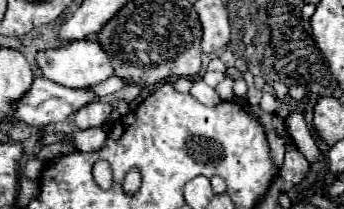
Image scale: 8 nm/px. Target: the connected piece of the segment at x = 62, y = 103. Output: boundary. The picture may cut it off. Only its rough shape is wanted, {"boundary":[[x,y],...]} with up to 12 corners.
{"boundary":[[36,78],[16,118],[32,126],[66,120],[98,100],[94,90]]}

